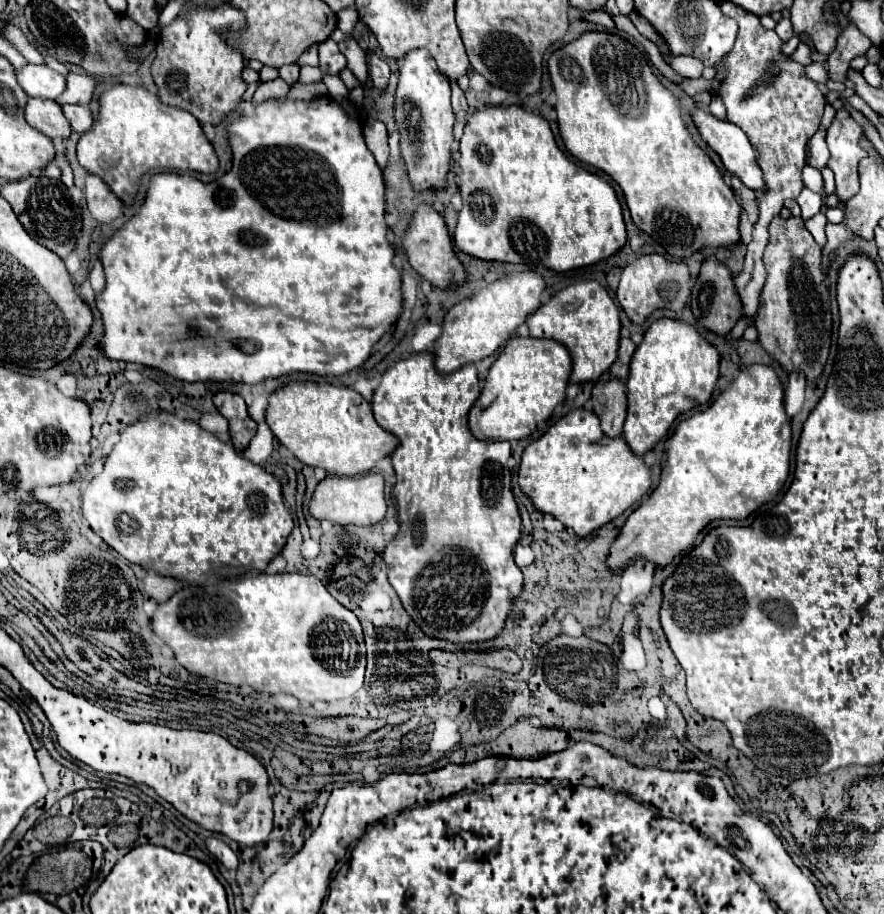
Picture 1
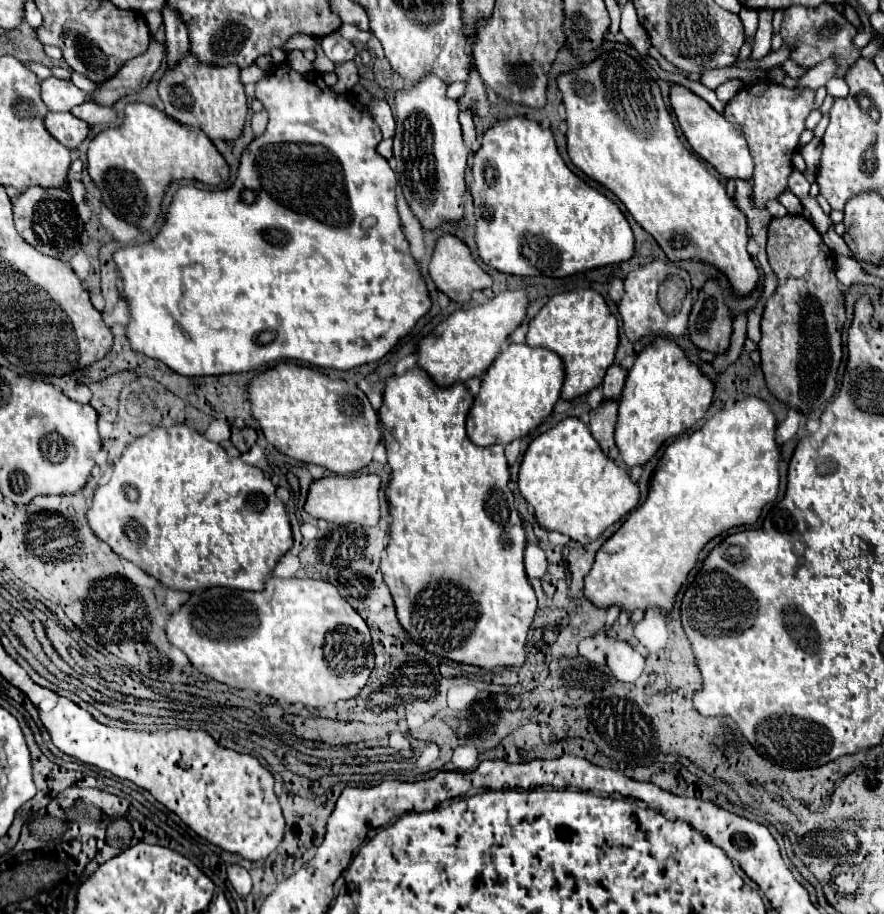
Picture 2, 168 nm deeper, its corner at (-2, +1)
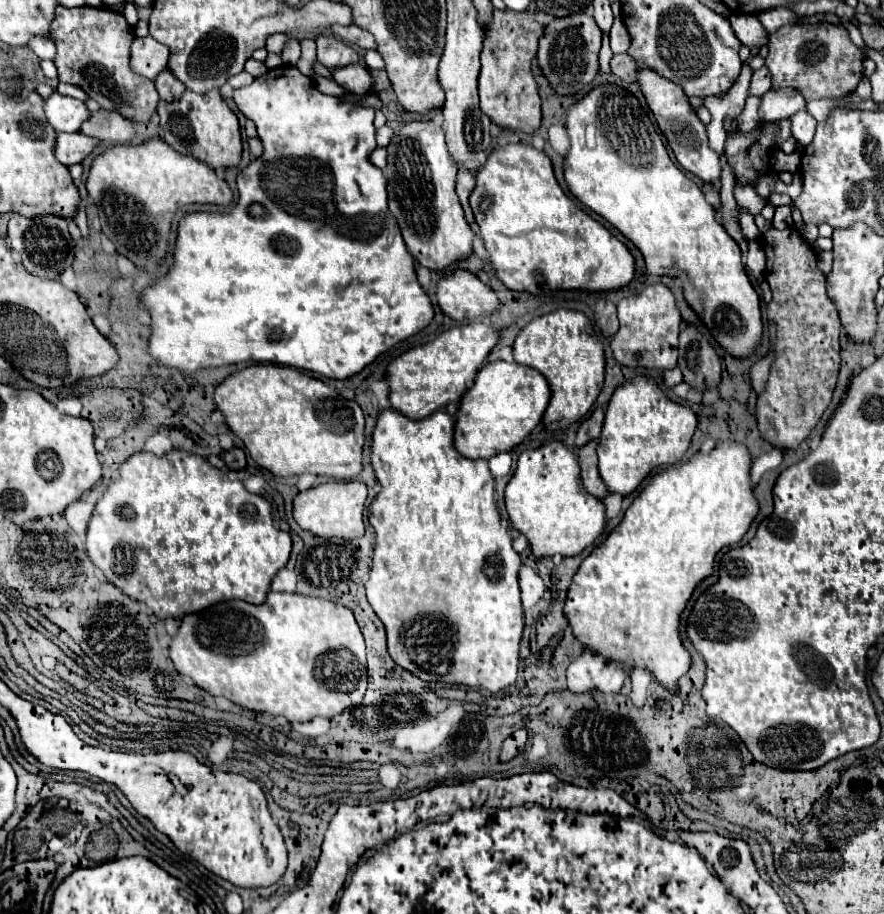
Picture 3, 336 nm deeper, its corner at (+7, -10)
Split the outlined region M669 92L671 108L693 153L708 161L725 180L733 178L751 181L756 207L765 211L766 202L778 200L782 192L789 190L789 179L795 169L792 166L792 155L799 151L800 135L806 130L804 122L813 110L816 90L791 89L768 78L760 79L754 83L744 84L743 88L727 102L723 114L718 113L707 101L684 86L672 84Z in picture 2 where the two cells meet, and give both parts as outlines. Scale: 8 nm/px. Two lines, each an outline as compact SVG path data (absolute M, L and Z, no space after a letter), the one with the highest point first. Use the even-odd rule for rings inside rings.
M768 78L760 79L744 84L724 108L725 118L740 124L748 141L755 164L751 180L754 203L761 211L766 210L766 202L778 200L782 192L789 190L789 179L795 169L792 155L799 151L800 135L806 130L804 122L813 110L816 93L812 88L791 89Z
M672 84L669 92L671 108L677 117L681 131L693 149L693 153L699 155L704 161L708 161L725 180L733 178L751 181L755 164L740 124L729 122L707 101L705 102L684 86Z

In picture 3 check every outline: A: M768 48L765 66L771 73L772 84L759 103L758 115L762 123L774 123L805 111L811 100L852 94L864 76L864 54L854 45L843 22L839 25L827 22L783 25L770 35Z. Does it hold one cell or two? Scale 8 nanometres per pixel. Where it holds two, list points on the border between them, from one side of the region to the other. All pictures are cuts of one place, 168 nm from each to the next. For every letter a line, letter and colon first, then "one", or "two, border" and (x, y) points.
A: two, border (771, 90), (790, 87), (796, 90), (806, 102)

